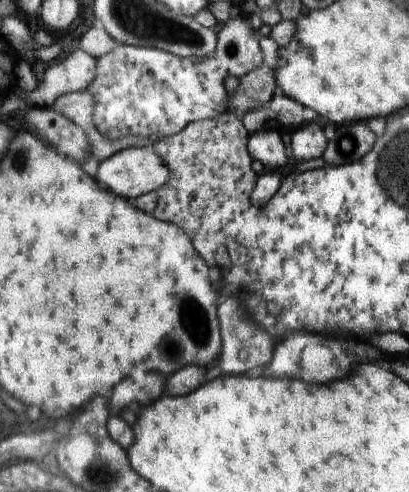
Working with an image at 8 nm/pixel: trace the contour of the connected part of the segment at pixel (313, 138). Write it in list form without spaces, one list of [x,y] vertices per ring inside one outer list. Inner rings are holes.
[[[314,120],[294,129],[291,135],[290,150],[298,162],[320,158],[326,145],[327,138],[322,132],[322,128],[318,124],[314,124]]]

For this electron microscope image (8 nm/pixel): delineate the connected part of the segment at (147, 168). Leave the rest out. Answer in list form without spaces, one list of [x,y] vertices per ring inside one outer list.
[[[131,147],[116,152],[101,160],[98,165],[97,182],[117,197],[138,198],[140,195],[156,192],[171,179],[169,166],[150,147]]]

